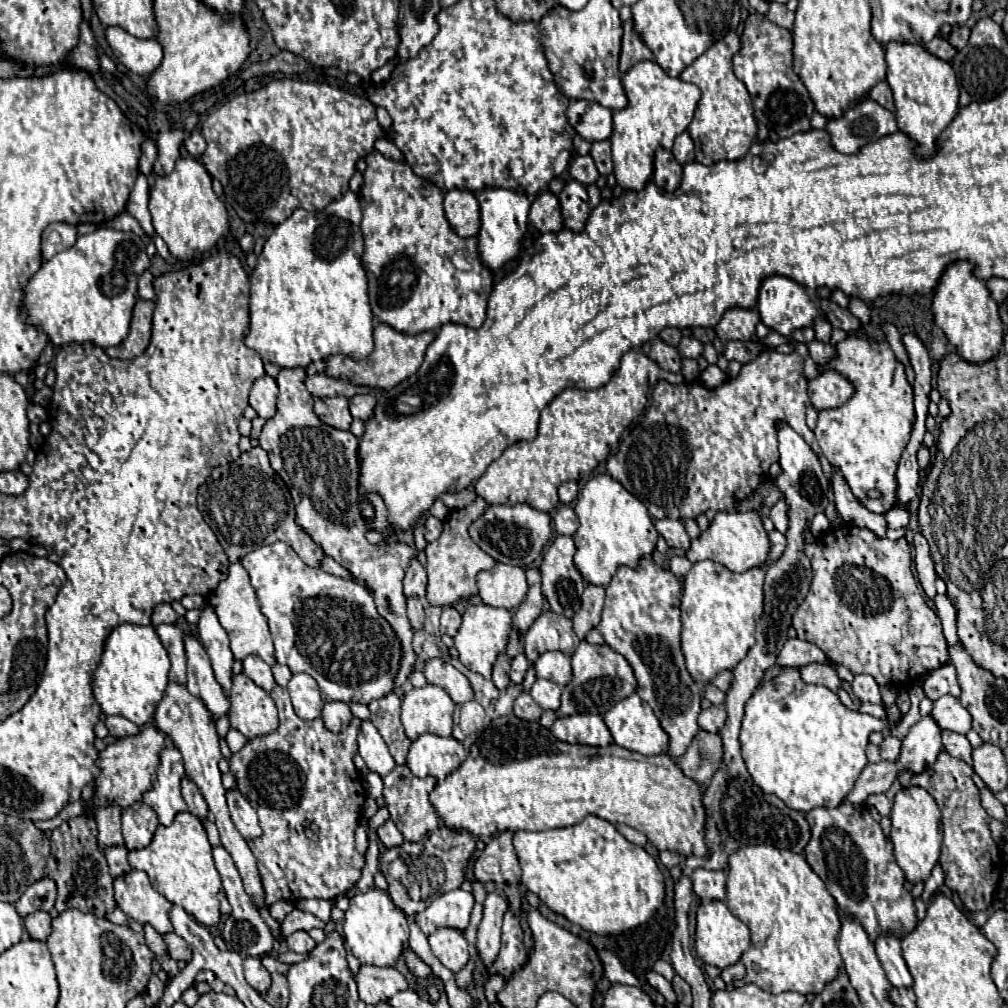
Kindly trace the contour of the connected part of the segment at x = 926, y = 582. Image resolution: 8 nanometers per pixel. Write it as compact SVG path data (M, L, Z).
M916 532L914 534L914 550L916 550L916 570L918 570L918 578L920 578L920 584L926 592L926 596L930 600L936 598L936 586L934 586L934 580L936 580L936 572L934 572L934 562L930 558L930 548L928 548L928 542L926 538Z

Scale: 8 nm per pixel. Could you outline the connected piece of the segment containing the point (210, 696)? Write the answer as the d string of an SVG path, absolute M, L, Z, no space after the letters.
M184 634L184 648L186 648L186 658L188 658L186 688L190 690L190 694L204 700L206 708L214 714L214 718L228 714L230 702L224 696L220 684L216 682L216 678L212 674L212 666L210 666L204 646L192 634Z

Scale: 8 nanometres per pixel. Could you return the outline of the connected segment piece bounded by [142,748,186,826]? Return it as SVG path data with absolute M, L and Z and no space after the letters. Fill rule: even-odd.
M164 748L158 766L158 780L152 790L144 792L142 802L156 810L160 824L170 826L178 812L186 810L180 794L180 780L184 776L184 762L178 748Z

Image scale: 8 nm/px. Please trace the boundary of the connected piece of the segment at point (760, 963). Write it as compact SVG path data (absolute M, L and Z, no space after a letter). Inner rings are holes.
M768 844L744 846L730 854L728 858L728 884L726 884L726 904L730 912L740 918L752 932L752 944L742 954L746 966L746 980L730 982L728 990L740 988L744 984L756 984L762 990L780 994L780 992L800 992L800 994L818 994L826 982L836 978L842 958L838 952L838 906L836 900L828 894L824 882L808 866L802 854L782 850Z

